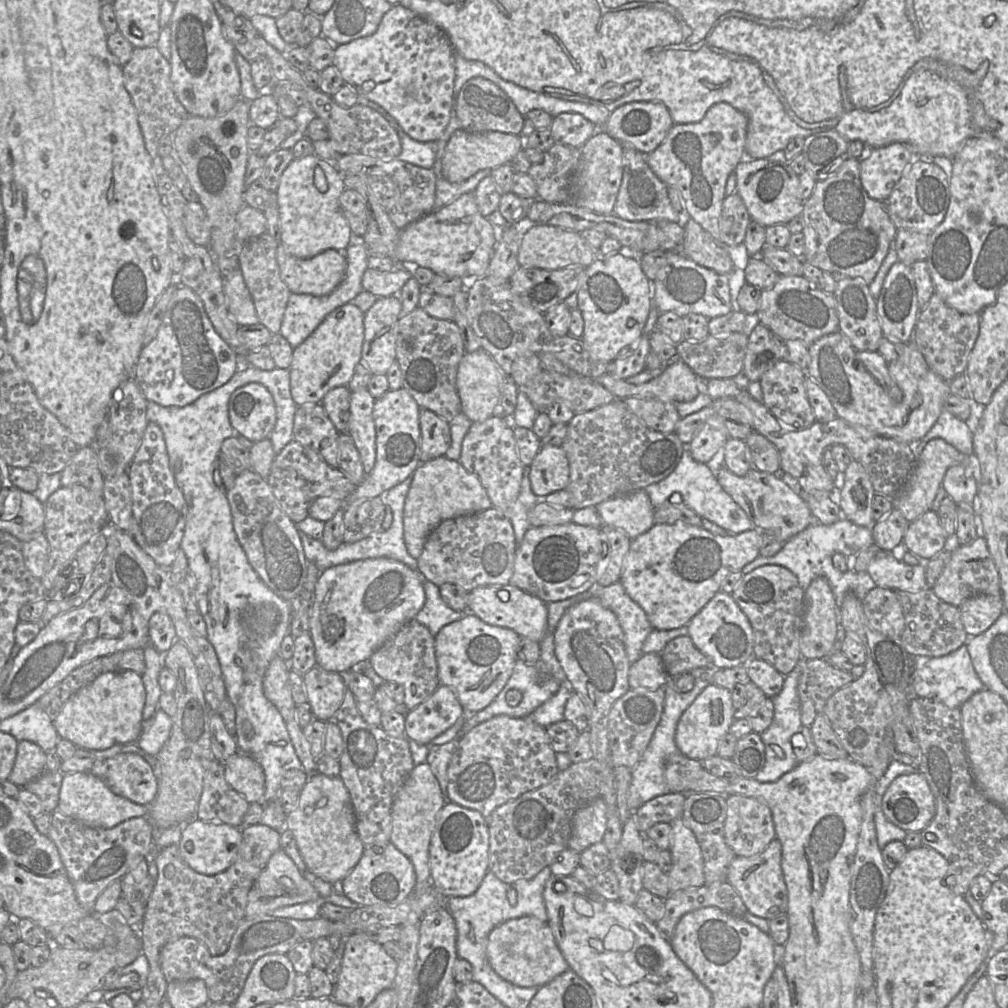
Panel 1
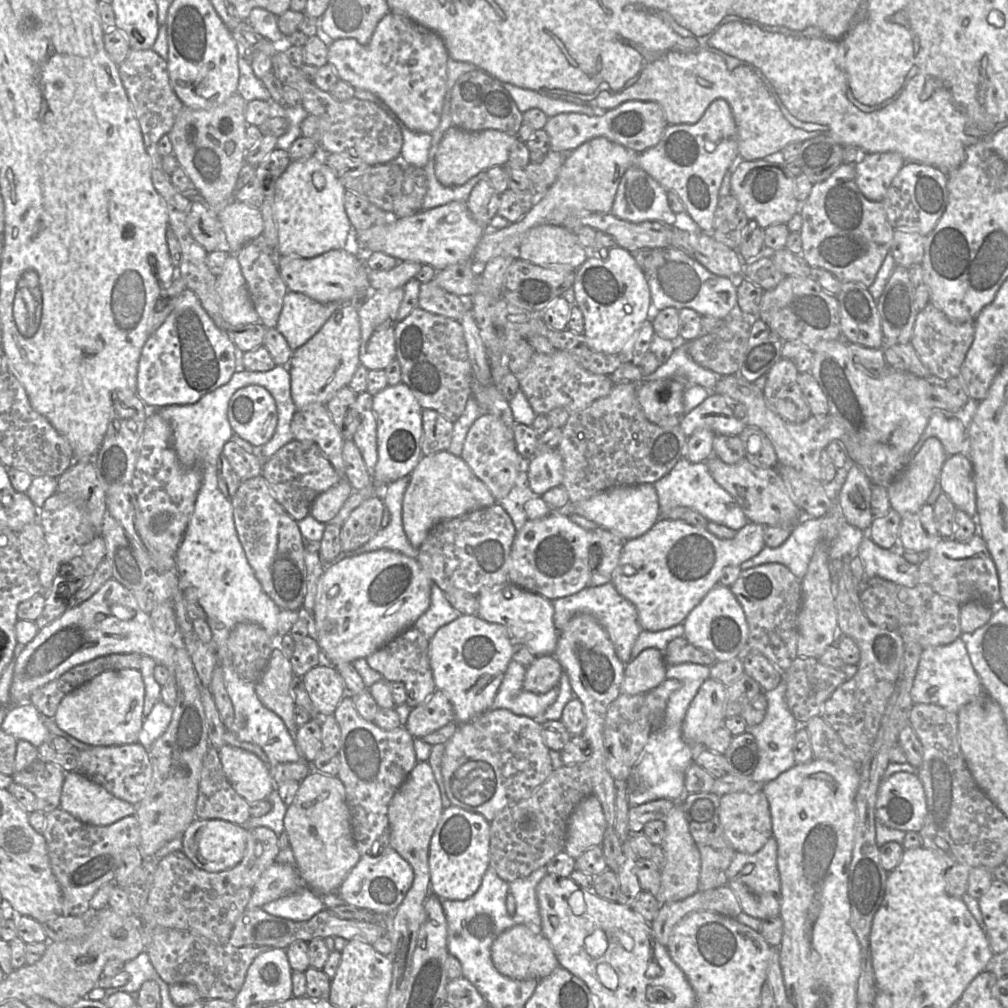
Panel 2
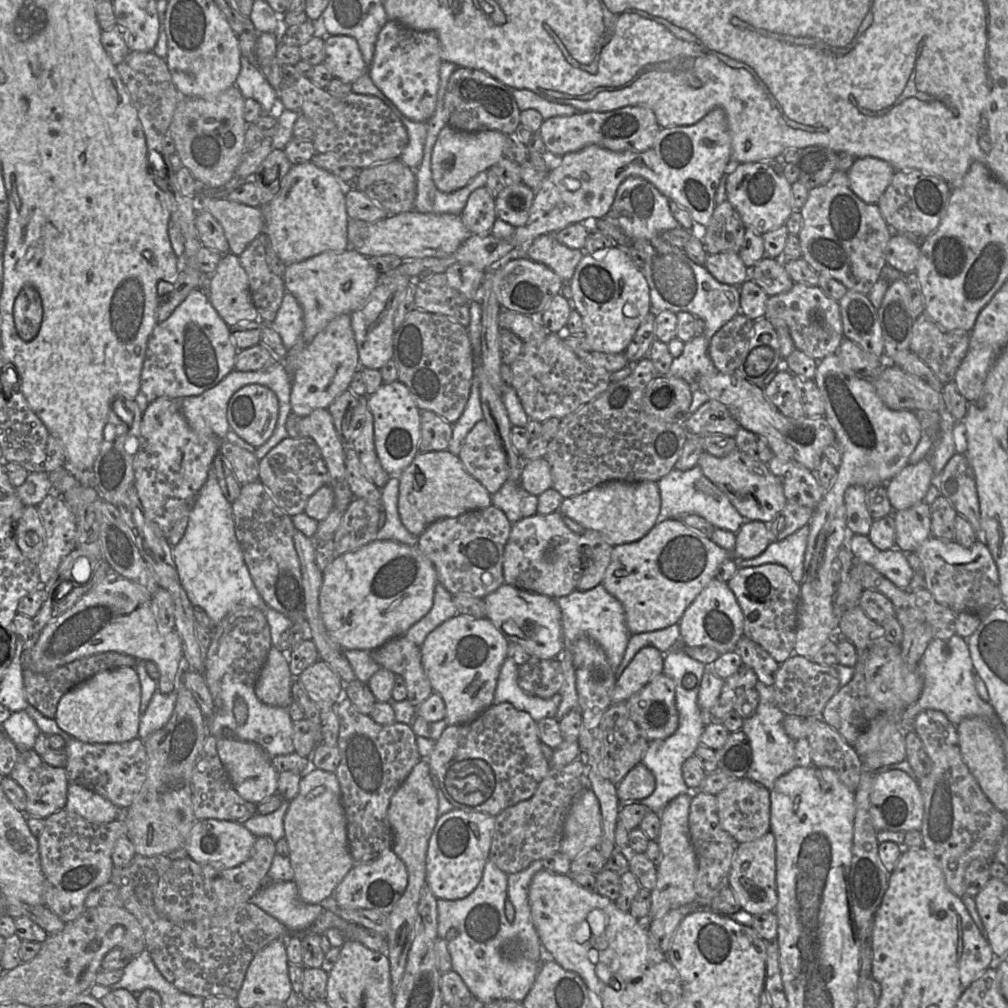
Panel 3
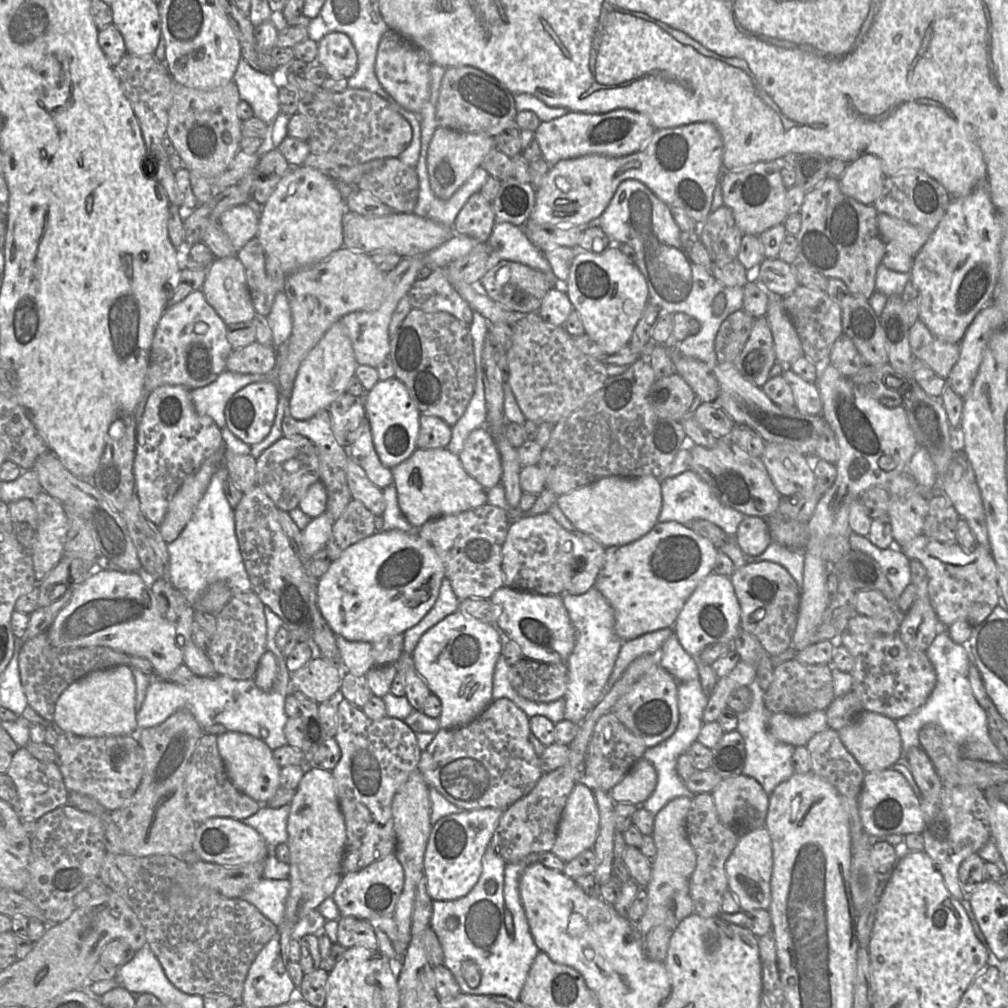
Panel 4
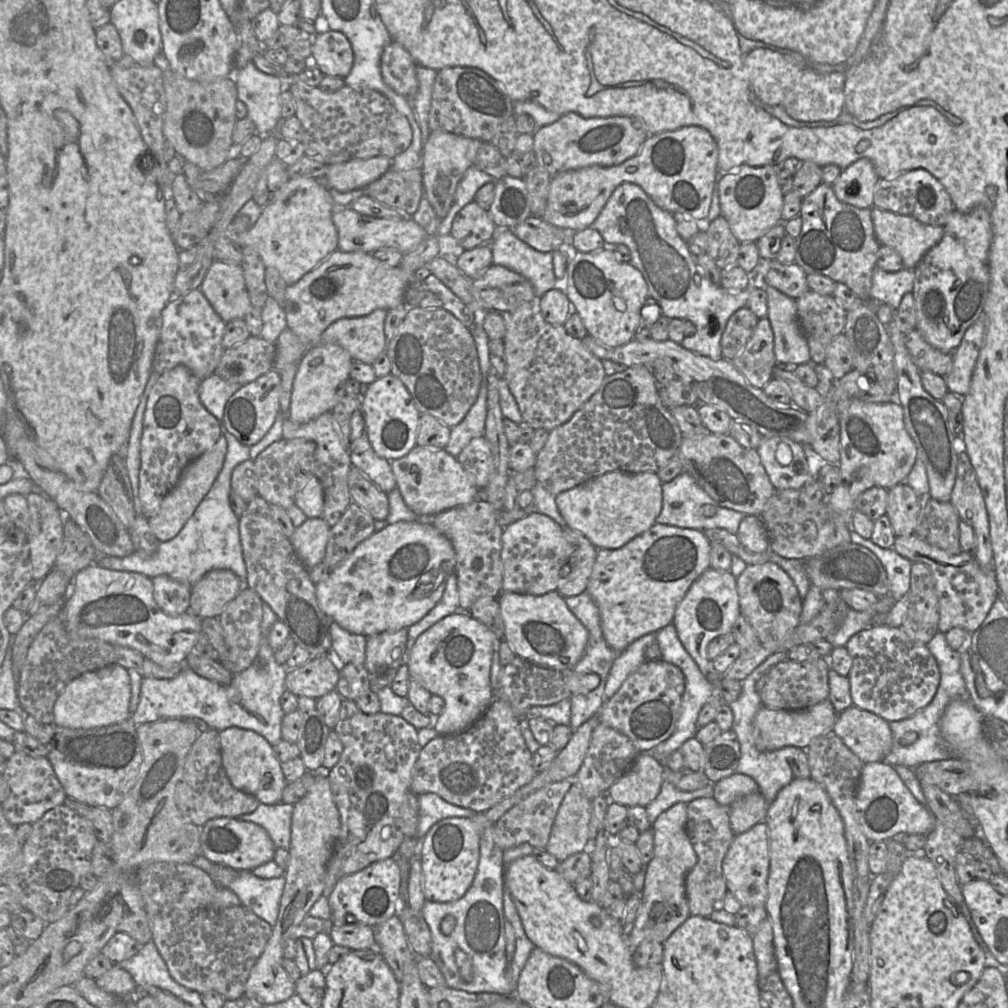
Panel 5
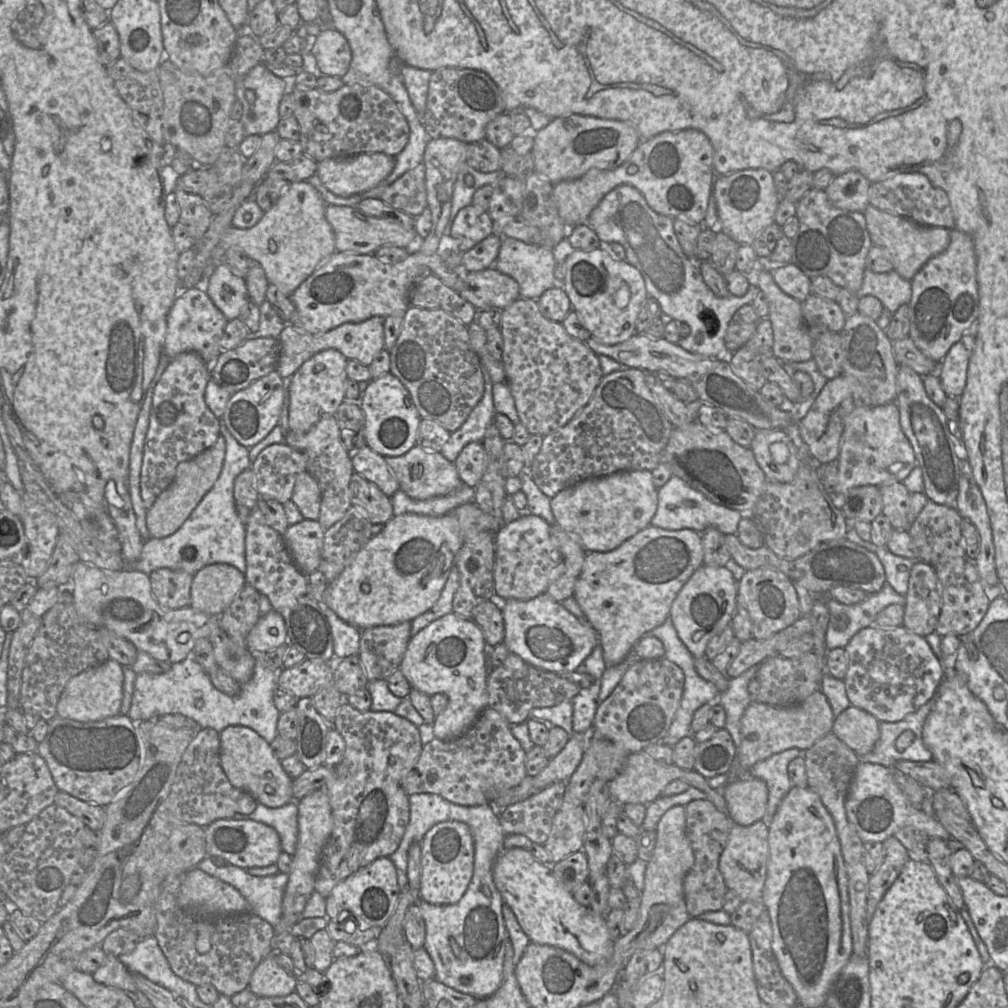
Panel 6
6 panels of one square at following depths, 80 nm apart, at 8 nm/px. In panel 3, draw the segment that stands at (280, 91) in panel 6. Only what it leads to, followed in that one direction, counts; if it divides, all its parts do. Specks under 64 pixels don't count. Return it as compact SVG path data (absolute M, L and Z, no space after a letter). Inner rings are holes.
M244 56L240 59L240 72L235 85L243 97L256 100L269 114L279 105L278 90L275 90L264 77L257 65L250 63Z

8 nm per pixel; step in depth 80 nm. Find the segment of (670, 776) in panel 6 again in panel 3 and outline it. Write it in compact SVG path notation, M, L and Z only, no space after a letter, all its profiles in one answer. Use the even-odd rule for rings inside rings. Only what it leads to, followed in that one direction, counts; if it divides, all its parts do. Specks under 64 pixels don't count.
M643 764L634 766L617 786L617 797L622 804L636 803L649 797L655 790L655 777Z

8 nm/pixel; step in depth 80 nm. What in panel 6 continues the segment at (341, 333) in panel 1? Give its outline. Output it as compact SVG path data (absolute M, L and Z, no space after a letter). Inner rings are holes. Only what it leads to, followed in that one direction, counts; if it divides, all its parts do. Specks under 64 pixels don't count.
M327 349L305 361L290 379L286 380L289 393L289 430L307 432L324 416L335 415L345 401L348 359L335 349Z

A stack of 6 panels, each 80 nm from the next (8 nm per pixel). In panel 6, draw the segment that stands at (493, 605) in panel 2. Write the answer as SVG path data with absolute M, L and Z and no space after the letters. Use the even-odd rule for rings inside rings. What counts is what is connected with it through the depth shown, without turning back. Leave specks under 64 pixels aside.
M547 593L530 600L498 603L504 620L504 644L528 664L549 672L574 672L599 644L596 630L571 614Z

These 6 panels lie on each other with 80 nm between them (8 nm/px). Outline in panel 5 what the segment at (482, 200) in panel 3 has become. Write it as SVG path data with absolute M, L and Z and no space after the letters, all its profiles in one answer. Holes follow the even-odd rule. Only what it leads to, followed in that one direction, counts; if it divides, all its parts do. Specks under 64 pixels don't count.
M473 200L457 213L450 234L461 247L469 250L490 243L497 229L489 211Z

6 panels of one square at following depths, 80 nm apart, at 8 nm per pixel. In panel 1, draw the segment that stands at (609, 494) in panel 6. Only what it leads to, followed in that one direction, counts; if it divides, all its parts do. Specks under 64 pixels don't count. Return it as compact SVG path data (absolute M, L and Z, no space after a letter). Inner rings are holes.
M644 489L607 499L596 505L596 509L605 526L617 528L631 539L655 524L655 508Z

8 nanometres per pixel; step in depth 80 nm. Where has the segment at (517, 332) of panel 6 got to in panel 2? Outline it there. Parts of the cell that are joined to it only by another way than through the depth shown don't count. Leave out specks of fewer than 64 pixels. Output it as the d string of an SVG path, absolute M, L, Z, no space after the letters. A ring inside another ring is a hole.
M556 349L551 354L534 352L527 368L515 375L520 384L520 390L525 394L529 404L536 414L547 415L554 408L564 408L574 413L590 406L595 400L606 397L613 387L609 375L594 374L586 370L569 352Z

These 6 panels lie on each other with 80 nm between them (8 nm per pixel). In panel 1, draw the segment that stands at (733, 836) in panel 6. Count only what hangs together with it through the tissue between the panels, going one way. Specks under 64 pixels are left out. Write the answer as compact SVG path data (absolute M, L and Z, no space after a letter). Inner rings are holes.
M775 838L762 853L754 857L736 856L727 873L727 881L740 894L748 912L766 920L787 914L788 910L788 890L781 868L781 858L782 846Z

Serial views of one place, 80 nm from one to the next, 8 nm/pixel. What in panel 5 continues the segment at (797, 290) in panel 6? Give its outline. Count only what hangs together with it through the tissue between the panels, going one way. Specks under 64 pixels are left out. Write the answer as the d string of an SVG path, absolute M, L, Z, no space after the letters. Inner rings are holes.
M773 259L770 262L764 283L793 299L797 299L809 289L806 276L807 274L795 262L783 264Z

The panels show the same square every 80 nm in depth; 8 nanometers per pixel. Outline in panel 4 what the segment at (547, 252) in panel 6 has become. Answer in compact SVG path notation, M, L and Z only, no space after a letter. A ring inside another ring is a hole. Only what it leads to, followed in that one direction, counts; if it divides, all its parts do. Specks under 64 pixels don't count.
M496 222L487 243L491 249L490 265L491 262L502 260L518 262L545 273L553 287L561 285L544 252L528 239L522 227L508 222Z

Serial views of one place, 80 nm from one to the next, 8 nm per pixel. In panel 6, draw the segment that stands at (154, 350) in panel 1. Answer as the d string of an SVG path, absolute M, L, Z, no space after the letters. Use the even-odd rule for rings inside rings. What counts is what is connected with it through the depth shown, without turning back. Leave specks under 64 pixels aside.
M204 286L180 290L167 316L163 355L173 359L183 352L193 351L211 365L221 352L219 339L227 321L228 319L206 293Z

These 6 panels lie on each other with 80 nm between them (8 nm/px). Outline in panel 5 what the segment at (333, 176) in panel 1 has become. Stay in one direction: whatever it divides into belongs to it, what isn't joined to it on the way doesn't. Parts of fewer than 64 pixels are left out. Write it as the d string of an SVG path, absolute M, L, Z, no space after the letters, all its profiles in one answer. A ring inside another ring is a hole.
M313 177L291 178L277 192L272 202L263 207L259 219L249 230L226 235L242 248L246 246L254 248L266 267L276 268L285 283L292 285L338 249L338 232L332 220L334 209L335 203L329 190L317 179Z

